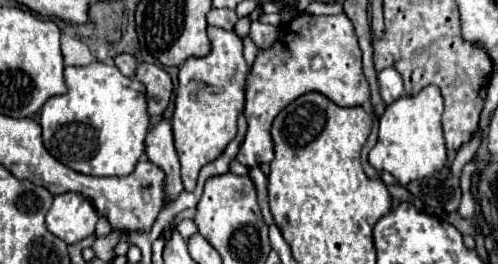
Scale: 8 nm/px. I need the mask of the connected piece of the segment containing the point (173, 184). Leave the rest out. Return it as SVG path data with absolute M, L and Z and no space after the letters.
M160 118L150 134L146 136L146 156L150 162L160 166L166 172L166 188L170 198L174 200L184 188L180 180L180 162L174 148L174 134L172 134L172 120Z

